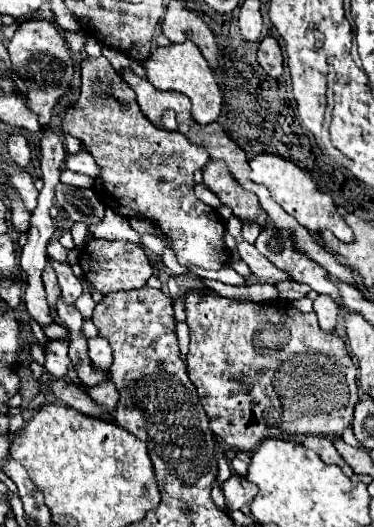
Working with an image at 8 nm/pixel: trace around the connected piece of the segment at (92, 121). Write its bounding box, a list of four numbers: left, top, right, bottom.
[62,57,228,269]

